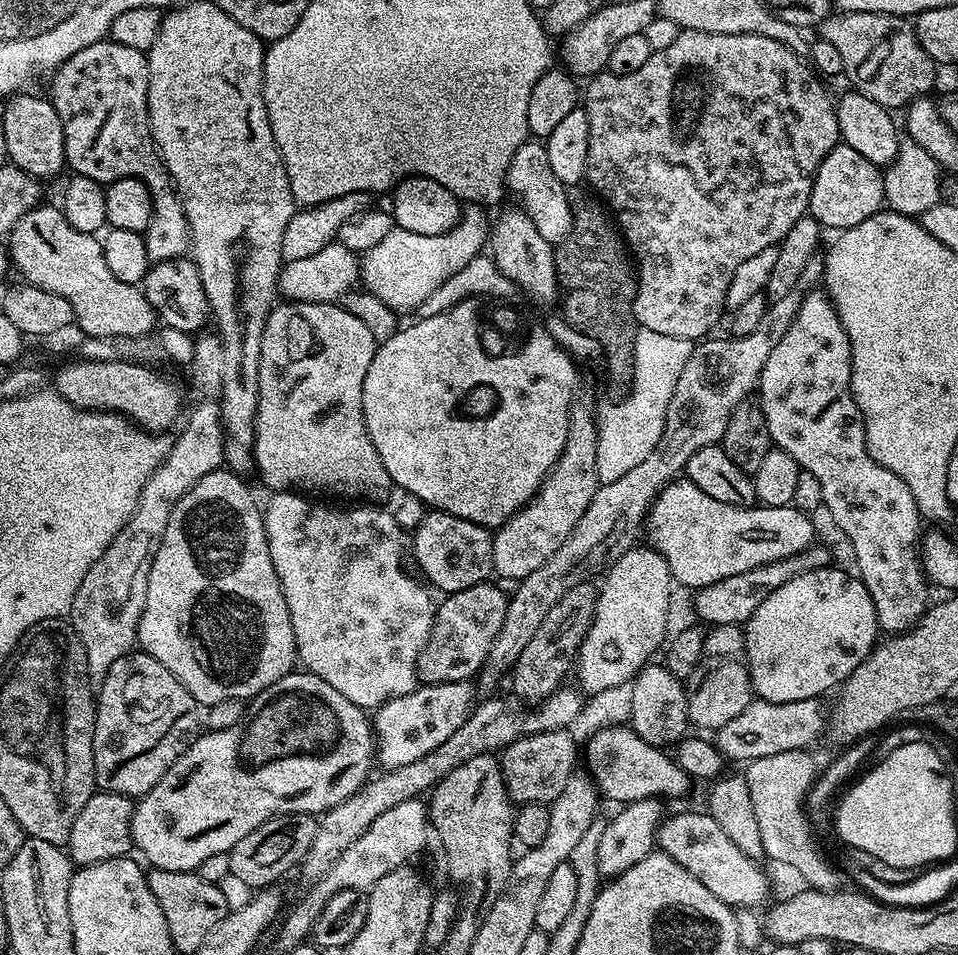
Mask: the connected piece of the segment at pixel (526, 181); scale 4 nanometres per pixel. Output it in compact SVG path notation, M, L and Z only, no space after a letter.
M529 138L522 146L518 146L518 154L510 162L510 170L506 181L509 193L517 196L519 207L534 222L538 234L546 238L554 246L558 246L570 234L572 229L572 211L568 201L568 188L558 177L554 175L554 169L550 167L550 154L546 154L544 144L539 139Z

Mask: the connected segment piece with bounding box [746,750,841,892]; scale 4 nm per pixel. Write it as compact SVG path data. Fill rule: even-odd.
M786 750L782 754L769 754L766 758L747 761L750 802L754 802L765 857L793 868L798 875L804 876L803 883L807 887L820 892L835 892L841 887L840 876L820 857L812 841L814 828L806 815L808 789L818 775L816 760L810 753L808 750Z

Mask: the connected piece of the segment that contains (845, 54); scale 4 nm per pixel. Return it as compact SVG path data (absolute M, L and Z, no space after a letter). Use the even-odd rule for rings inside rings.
M840 12L827 16L818 25L819 35L826 42L830 42L842 57L844 76L849 80L855 91L866 94L866 98L874 98L883 108L889 110L903 109L905 106L929 95L928 92L936 84L938 65L935 60L922 50L916 37L916 30L911 19L890 14L874 14L873 12Z

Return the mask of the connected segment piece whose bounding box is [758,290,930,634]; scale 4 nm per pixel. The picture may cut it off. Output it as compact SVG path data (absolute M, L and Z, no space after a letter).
M813 290L801 299L800 309L790 326L790 330L786 330L786 334L782 334L782 342L778 342L778 346L774 346L770 358L766 358L766 366L762 370L758 385L758 403L768 423L768 432L772 435L773 445L782 449L786 454L790 454L790 458L794 458L794 462L798 462L803 471L814 474L814 478L818 478L818 482L822 482L823 507L825 509L828 508L833 522L840 527L841 534L852 543L852 552L856 555L857 569L855 568L855 571L858 573L861 582L866 586L868 593L872 595L879 631L884 634L899 634L908 631L909 628L913 628L915 624L919 624L920 619L930 607L930 599L928 600L928 588L930 589L930 584L924 575L922 560L918 555L918 545L922 540L922 527L920 528L922 517L918 506L914 502L914 494L910 494L910 486L906 486L906 482L902 482L902 478L898 478L898 474L894 474L890 470L886 470L886 466L874 462L874 458L870 454L868 443L866 442L864 419L860 413L860 407L854 402L854 394L852 393L852 351L850 350L850 338L838 318L838 314L834 310L832 300L829 298L827 292Z

